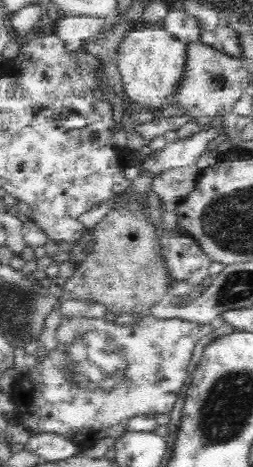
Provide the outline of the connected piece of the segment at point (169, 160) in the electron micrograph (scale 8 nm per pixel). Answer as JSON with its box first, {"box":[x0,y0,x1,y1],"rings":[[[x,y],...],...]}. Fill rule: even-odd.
{"box":[138,123,227,176],"rings":[[[225,123],[221,126],[201,128],[199,132],[195,132],[185,140],[179,138],[173,144],[167,144],[151,158],[151,162],[143,162],[138,168],[139,170],[149,169],[157,176],[169,169],[195,165],[208,145],[223,133],[227,133]]]}

